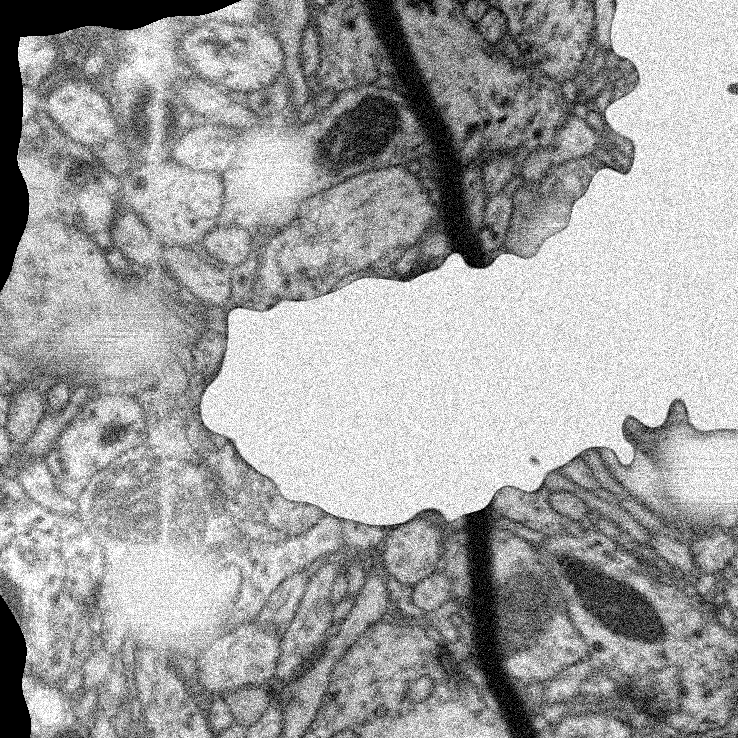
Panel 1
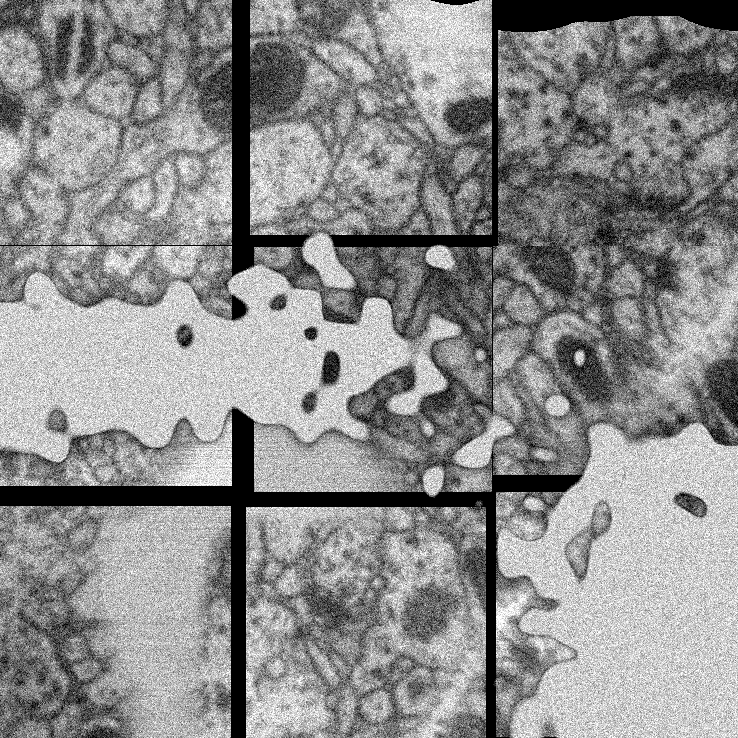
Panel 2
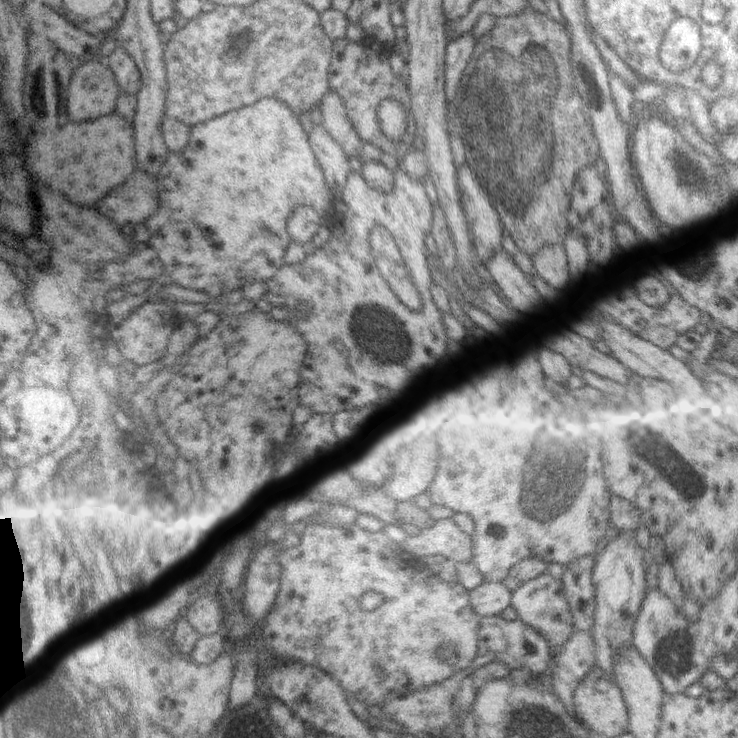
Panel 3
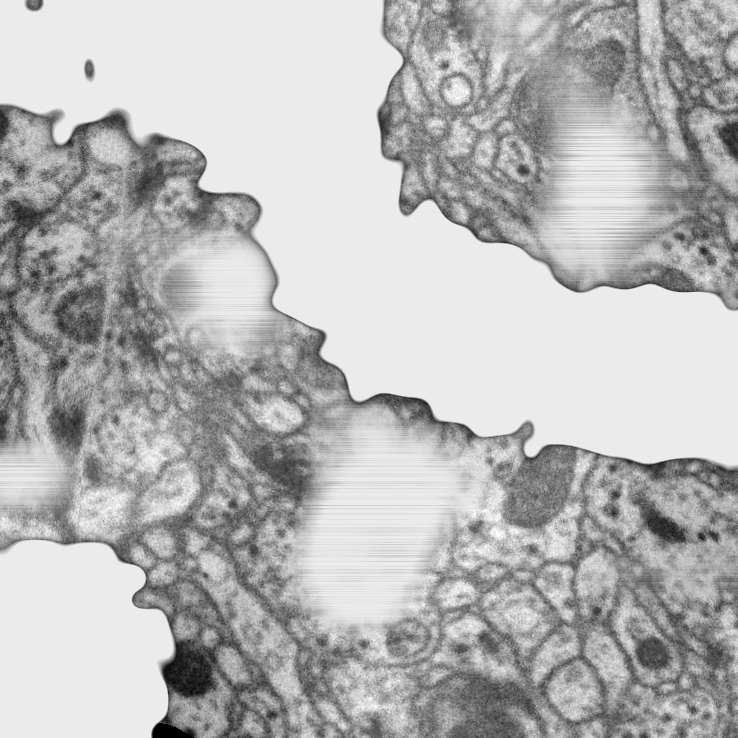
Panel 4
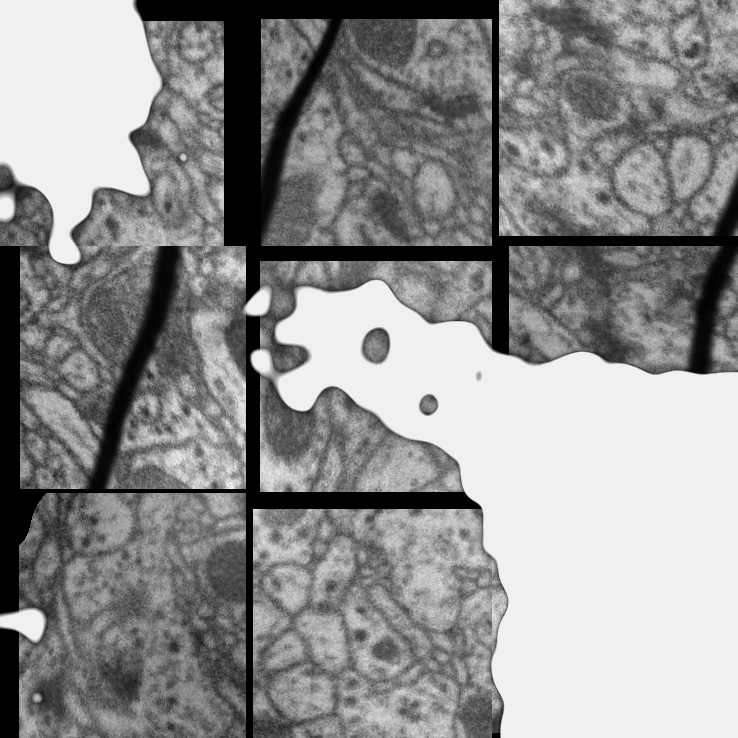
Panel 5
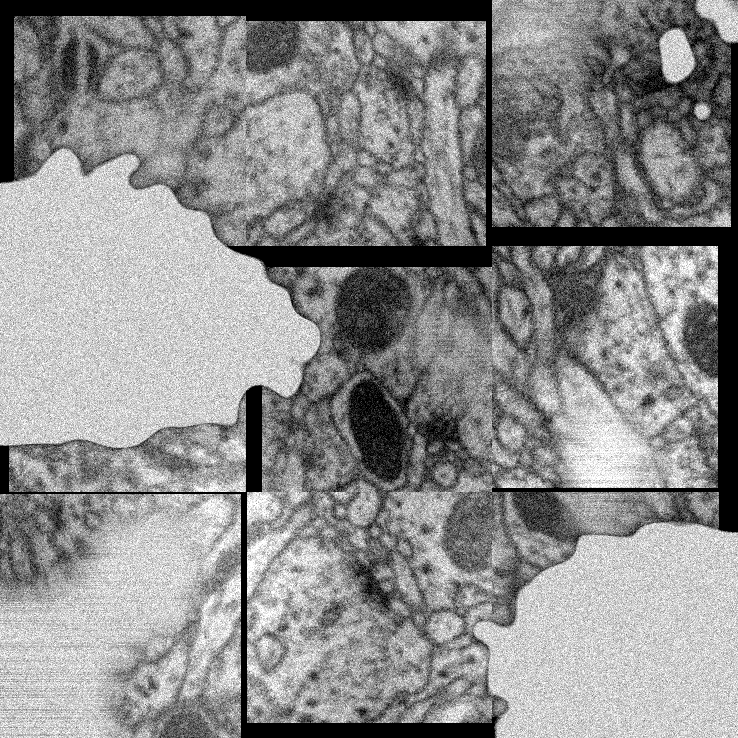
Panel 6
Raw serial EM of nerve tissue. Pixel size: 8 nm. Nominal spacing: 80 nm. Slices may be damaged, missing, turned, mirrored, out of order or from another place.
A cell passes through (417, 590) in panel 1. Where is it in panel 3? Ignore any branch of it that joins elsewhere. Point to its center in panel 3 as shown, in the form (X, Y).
(414, 472)

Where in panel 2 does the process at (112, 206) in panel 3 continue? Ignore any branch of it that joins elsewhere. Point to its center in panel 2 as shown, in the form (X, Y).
(139, 196)

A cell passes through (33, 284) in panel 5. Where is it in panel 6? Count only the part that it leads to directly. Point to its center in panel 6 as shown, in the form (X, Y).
(386, 131)

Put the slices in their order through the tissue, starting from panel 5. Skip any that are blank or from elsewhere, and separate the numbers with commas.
5, 4, 3, 6, 1, 2

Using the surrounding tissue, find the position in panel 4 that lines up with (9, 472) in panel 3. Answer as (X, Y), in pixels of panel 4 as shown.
(15, 286)

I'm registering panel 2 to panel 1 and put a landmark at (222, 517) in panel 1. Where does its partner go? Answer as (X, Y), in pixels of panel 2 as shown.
(78, 460)

